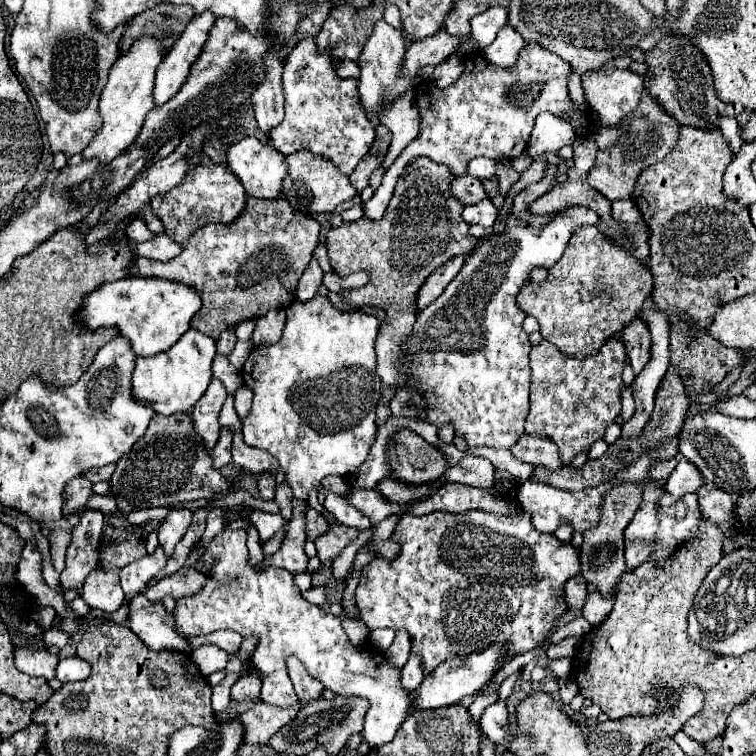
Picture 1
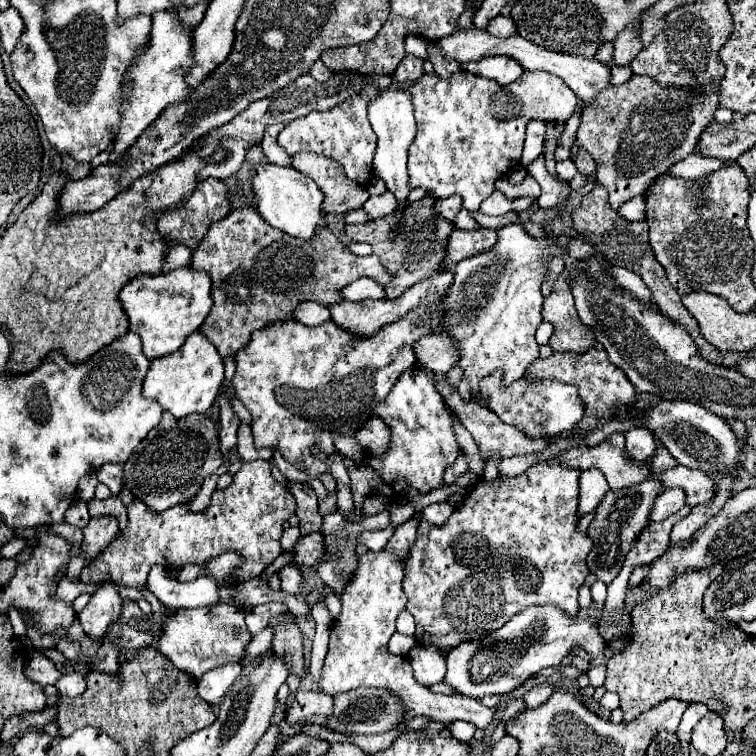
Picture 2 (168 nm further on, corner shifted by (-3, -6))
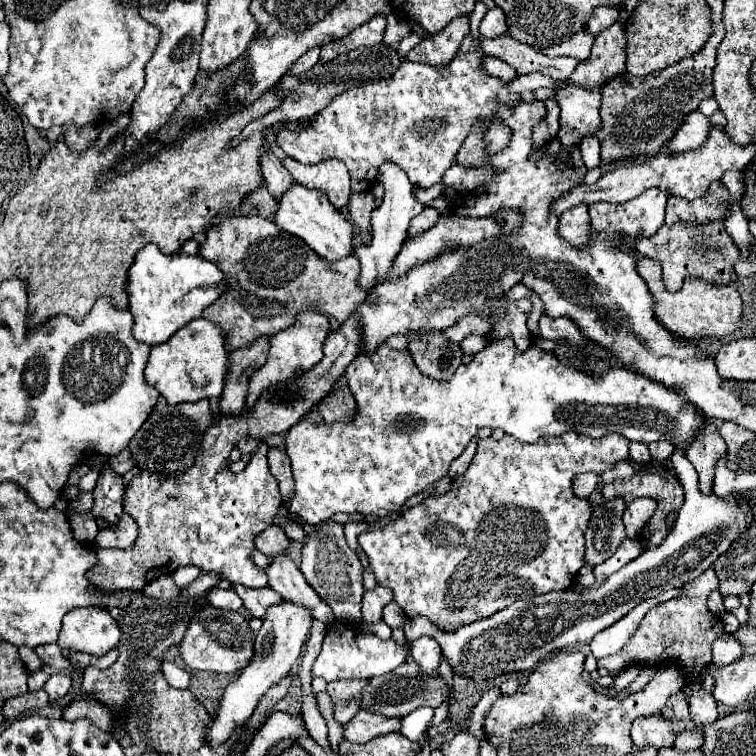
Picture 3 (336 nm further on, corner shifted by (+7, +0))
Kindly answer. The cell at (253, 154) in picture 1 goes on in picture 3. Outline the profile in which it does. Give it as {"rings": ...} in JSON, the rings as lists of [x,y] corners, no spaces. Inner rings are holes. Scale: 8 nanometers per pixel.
{"rings":[[[296,184],[292,190],[284,194],[284,198],[278,204],[278,212],[274,216],[274,224],[298,238],[302,238],[322,260],[326,262],[338,262],[350,254],[354,254],[354,224],[340,214],[328,200],[324,192],[308,190],[302,184]]]}

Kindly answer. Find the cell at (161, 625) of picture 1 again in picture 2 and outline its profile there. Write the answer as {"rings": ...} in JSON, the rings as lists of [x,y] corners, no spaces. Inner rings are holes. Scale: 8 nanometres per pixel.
{"rings":[[[218,604],[214,608],[176,608],[162,626],[162,636],[156,650],[168,656],[178,670],[200,678],[216,666],[238,662],[250,638],[252,636],[244,624],[244,610],[234,604]]]}

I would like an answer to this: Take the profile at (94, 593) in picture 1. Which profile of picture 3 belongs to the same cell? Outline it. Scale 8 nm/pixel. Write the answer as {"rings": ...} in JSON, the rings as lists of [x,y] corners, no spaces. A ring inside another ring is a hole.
{"rings":[[[74,608],[62,620],[62,630],[58,638],[60,650],[70,650],[70,654],[86,652],[92,656],[104,656],[120,640],[120,630],[116,620],[108,610],[100,608]]]}

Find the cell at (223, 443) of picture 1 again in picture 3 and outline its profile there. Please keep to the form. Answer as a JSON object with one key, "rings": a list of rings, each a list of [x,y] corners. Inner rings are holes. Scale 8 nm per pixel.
{"rings":[[[260,336],[254,344],[234,350],[230,354],[230,372],[226,376],[226,386],[220,400],[222,414],[242,414],[248,390],[248,380],[254,370],[258,370],[268,358],[268,336]]]}

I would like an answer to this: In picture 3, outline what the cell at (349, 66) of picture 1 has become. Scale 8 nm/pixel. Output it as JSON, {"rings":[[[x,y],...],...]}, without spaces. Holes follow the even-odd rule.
{"rings":[[[314,47],[304,55],[301,56],[300,60],[292,66],[290,72],[288,74],[294,74],[294,76],[298,76],[300,72],[306,72],[314,66],[319,61],[320,58],[320,47]]]}

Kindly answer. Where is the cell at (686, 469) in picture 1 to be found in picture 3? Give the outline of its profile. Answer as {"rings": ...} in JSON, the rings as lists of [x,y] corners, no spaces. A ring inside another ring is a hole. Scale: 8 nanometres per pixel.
{"rings":[[[642,498],[626,504],[626,514],[622,516],[622,522],[626,526],[628,538],[638,538],[644,526],[648,524],[652,512],[656,510],[656,502],[652,498]]]}

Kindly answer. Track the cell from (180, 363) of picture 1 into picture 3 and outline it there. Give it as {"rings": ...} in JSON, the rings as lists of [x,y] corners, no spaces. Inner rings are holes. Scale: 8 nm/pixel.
{"rings":[[[198,318],[188,322],[170,342],[152,346],[146,366],[146,382],[154,386],[172,406],[180,402],[198,402],[202,398],[220,396],[224,390],[224,378],[230,366],[230,352],[226,348],[226,332],[216,322]]]}

